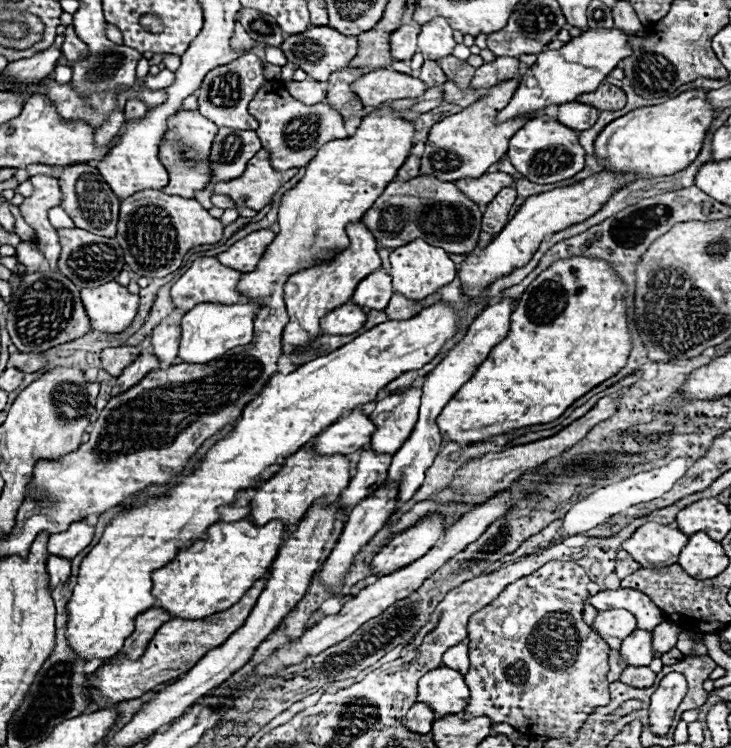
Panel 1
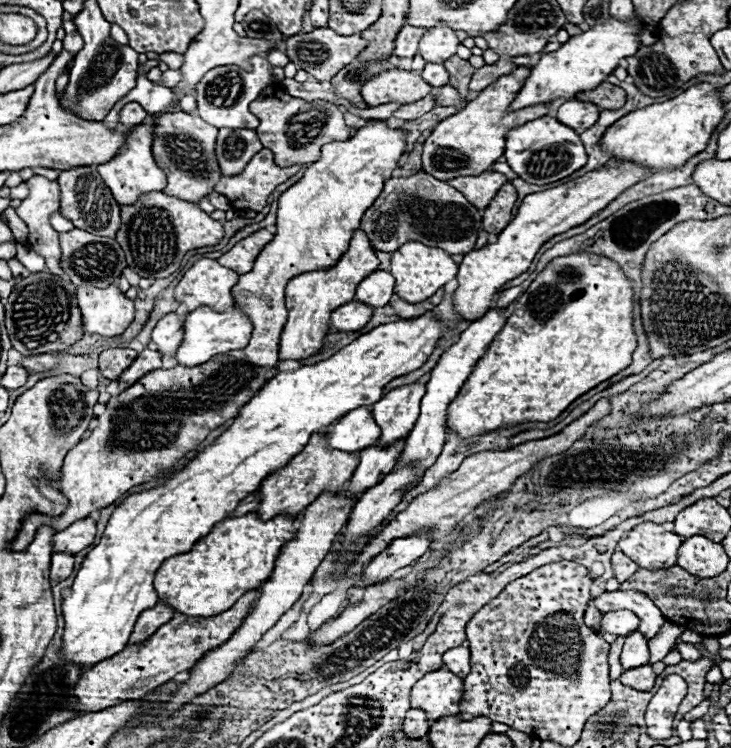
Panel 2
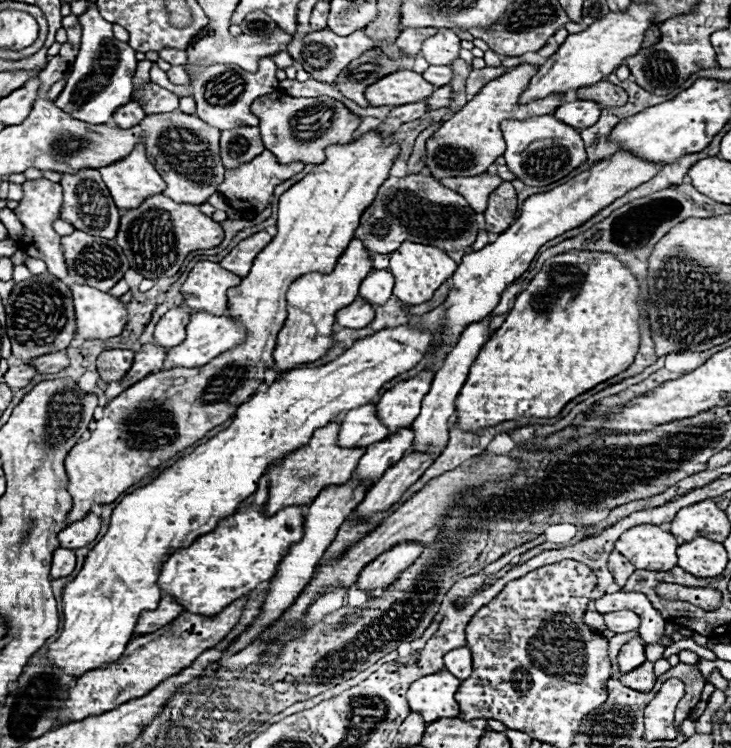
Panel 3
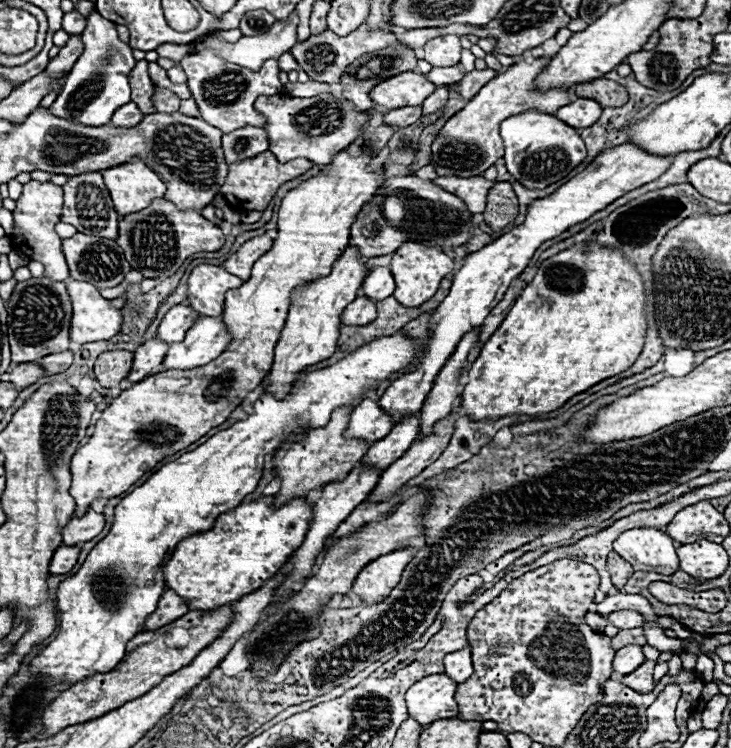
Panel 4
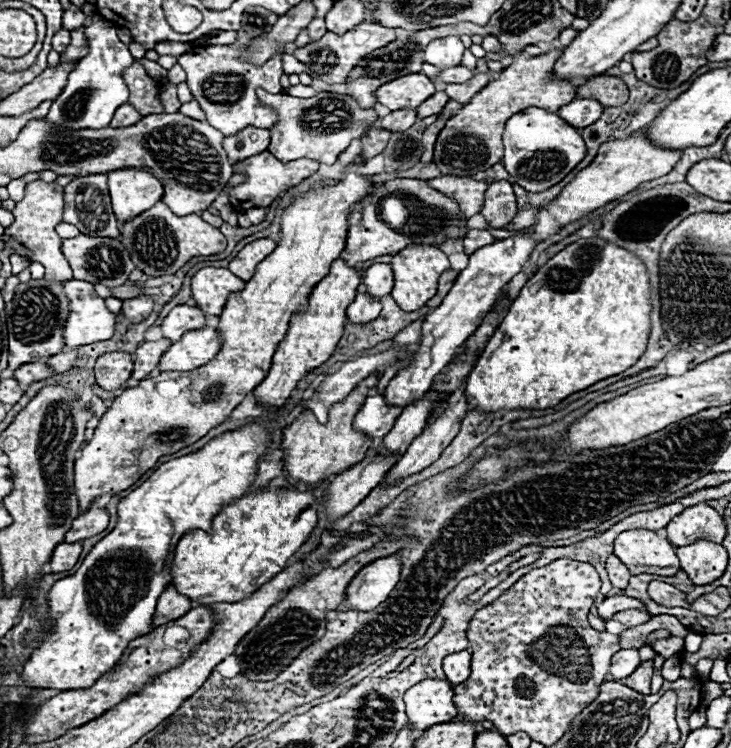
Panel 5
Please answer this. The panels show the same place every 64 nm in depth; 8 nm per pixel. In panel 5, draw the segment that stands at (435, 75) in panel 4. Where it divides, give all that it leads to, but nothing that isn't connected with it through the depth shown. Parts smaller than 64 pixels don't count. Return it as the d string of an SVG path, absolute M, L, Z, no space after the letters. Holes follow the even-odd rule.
M456 66L456 68L446 68L440 72L440 82L446 84L462 84L474 76L474 70L468 70L466 66Z

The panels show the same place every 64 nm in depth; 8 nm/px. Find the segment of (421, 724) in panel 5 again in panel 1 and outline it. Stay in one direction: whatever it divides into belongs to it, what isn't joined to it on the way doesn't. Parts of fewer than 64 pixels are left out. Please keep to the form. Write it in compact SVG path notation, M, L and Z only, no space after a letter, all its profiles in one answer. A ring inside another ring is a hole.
M446 666L426 672L418 682L416 702L424 702L436 714L436 718L450 712L462 712L468 698L470 690L464 684L464 676Z

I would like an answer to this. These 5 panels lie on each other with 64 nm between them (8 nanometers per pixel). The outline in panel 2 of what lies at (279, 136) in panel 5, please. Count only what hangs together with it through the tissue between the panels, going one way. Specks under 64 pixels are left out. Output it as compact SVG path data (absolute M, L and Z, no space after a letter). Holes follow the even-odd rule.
M270 86L264 94L260 94L250 104L250 112L258 116L258 138L262 140L264 148L274 152L274 162L278 166L312 164L320 158L320 148L324 144L342 142L350 138L350 128L344 122L344 110L338 104L326 100L306 102L300 98L292 98L280 86Z

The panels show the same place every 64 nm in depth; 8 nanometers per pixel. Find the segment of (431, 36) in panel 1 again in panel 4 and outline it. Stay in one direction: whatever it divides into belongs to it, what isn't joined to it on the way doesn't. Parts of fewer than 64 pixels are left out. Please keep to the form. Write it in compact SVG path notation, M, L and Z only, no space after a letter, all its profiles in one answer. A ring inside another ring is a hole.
M454 34L448 36L440 36L440 38L432 38L426 46L424 46L424 60L430 62L432 66L456 66L460 62L460 38Z

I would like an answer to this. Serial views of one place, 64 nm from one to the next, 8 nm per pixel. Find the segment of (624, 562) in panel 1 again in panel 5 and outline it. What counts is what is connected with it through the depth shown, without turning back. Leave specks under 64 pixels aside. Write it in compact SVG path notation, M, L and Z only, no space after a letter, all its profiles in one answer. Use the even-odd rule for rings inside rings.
M614 554L606 560L606 570L608 570L612 586L624 590L626 584L628 584L628 580L630 580L630 572L628 572L628 568Z

